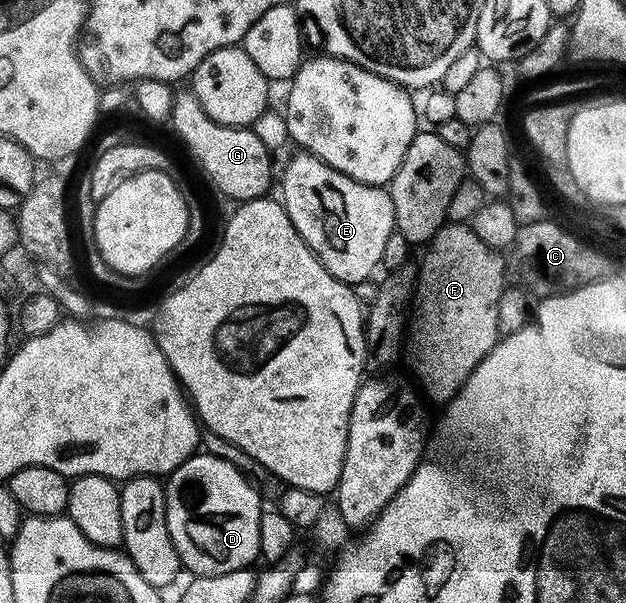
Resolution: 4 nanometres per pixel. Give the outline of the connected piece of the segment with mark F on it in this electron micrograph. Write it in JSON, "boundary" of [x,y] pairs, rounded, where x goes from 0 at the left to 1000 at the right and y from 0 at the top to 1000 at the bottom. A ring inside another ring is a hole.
{"boundary":[[[709,371],[681,415],[676,443],[671,439],[666,448],[660,532],[653,541],[657,607],[677,650],[692,665],[712,670],[800,559],[797,506],[807,479],[804,434],[746,371]]]}

